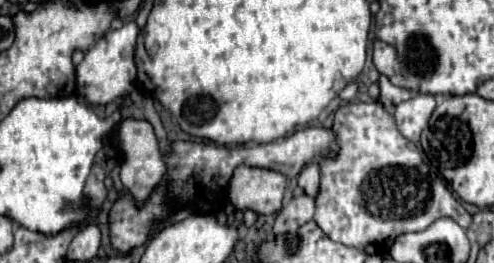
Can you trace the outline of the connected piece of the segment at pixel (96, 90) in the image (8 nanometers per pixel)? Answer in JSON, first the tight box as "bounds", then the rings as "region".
{"bounds":[77,22,137,104],"region":[[[125,22],[121,28],[109,30],[103,38],[93,44],[91,50],[85,52],[83,62],[77,66],[77,90],[91,104],[109,104],[117,98],[129,96],[133,91],[137,91],[137,68],[133,60],[137,34],[137,24]]]}

